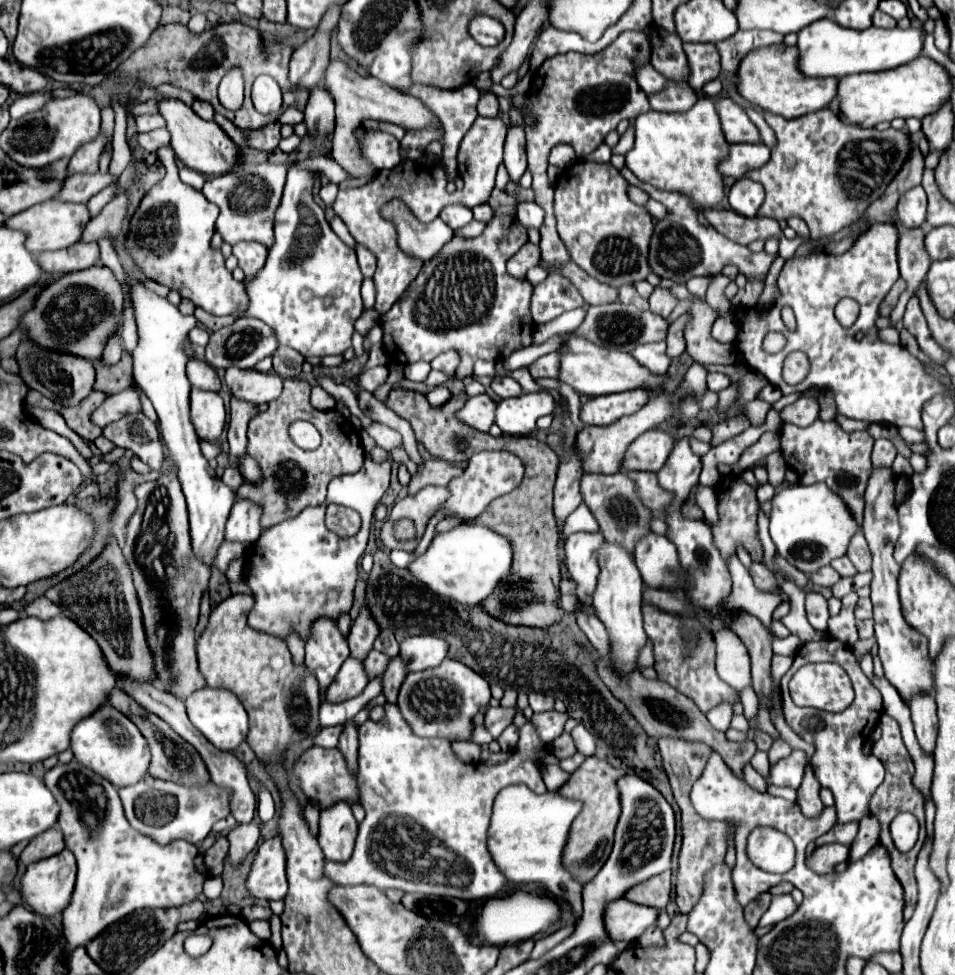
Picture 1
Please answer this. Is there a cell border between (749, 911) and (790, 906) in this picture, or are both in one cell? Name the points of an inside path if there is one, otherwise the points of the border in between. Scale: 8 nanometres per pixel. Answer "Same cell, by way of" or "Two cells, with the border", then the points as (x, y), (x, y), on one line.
Two cells, with the border (758, 927), (758, 924), (760, 923), (762, 916), (766, 913), (766, 910), (768, 910), (769, 905), (771, 904), (771, 899), (773, 896)

